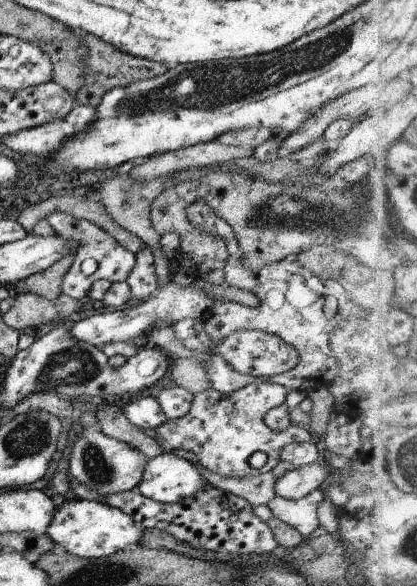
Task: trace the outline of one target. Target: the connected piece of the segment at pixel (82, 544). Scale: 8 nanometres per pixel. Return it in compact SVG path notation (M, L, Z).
M78 497L65 500L56 509L45 530L58 551L66 551L82 559L109 556L126 546L140 543L141 533L142 527L118 508L98 500L82 500Z

